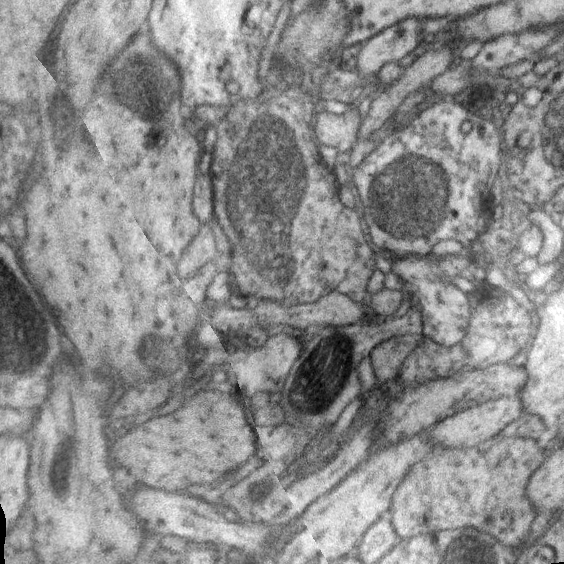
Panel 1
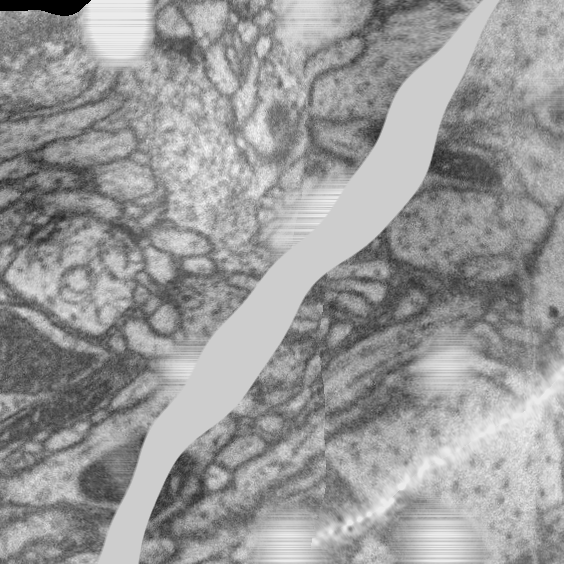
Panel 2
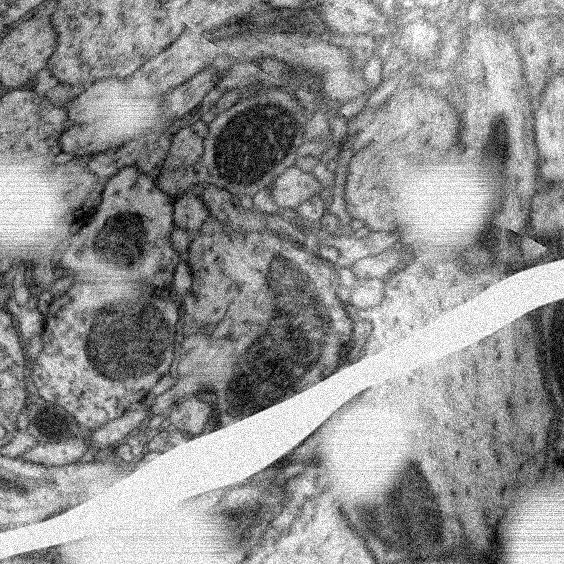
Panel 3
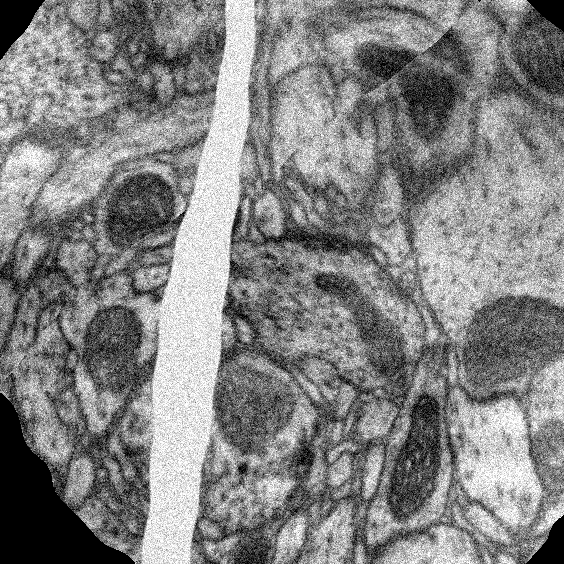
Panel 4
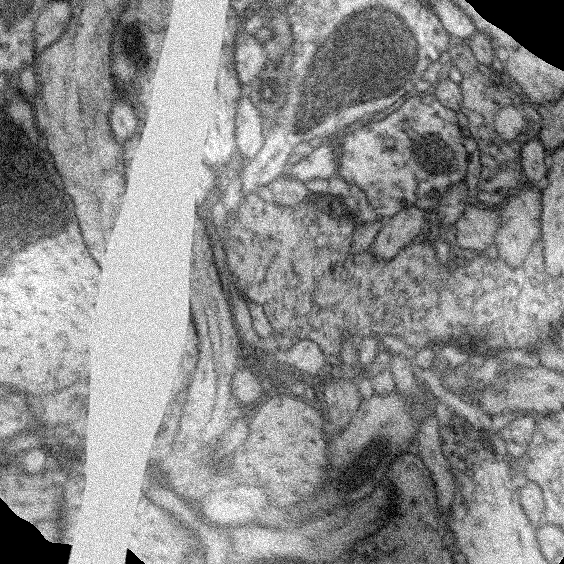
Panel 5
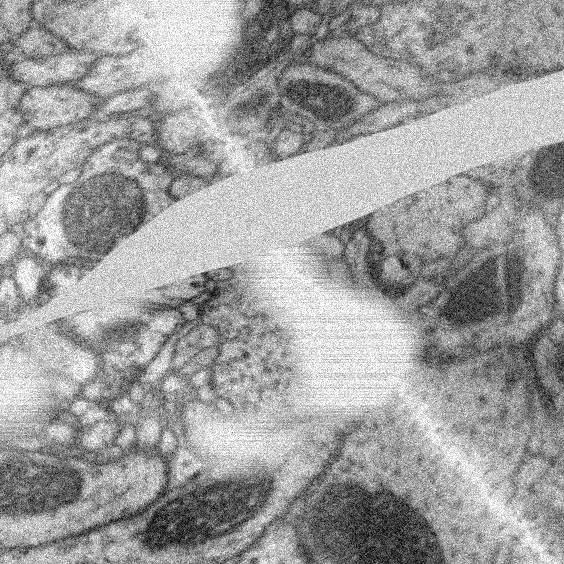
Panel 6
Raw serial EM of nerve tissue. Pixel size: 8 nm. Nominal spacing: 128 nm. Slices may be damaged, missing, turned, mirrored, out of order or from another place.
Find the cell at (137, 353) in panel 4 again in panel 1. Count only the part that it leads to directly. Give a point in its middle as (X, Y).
(442, 306)

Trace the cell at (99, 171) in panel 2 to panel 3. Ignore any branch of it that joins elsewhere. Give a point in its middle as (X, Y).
(187, 147)

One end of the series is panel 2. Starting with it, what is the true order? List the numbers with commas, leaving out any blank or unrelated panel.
2, 5, 6, 4, 3, 1

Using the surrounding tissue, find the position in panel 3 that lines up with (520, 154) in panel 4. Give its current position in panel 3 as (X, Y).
(506, 376)

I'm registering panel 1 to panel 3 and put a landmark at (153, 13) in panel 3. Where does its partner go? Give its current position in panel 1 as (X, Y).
(437, 505)

